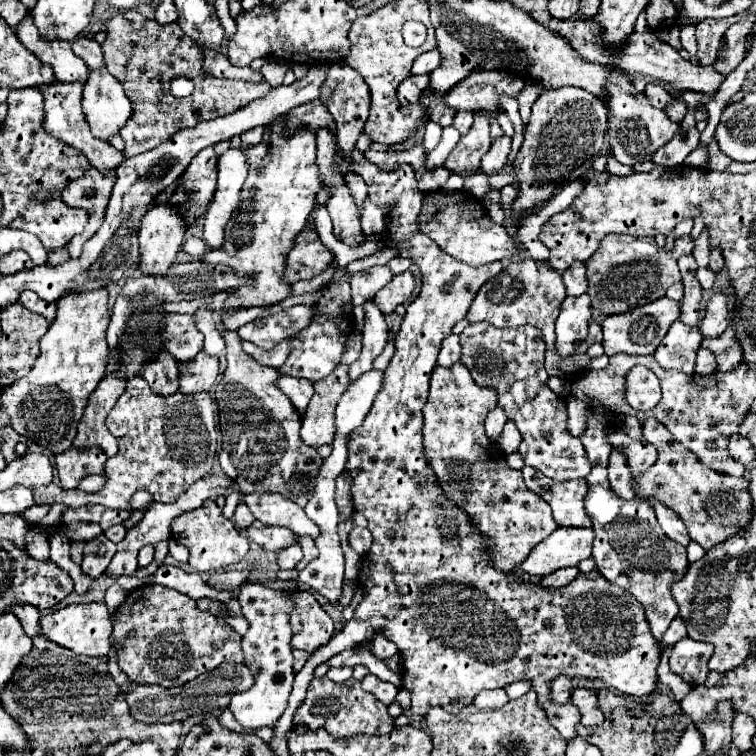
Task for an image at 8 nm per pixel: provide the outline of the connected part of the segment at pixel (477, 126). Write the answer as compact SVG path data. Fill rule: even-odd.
M478 110L474 112L474 124L468 134L460 136L458 144L450 152L444 168L456 174L472 174L480 168L480 158L490 148L490 112Z

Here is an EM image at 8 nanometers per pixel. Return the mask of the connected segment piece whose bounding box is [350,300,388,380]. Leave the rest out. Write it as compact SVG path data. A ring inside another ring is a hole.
M366 300L364 326L362 326L362 354L354 364L350 364L350 380L354 380L354 376L372 368L374 358L384 350L386 336L388 336L388 326L384 314L374 304L374 300Z

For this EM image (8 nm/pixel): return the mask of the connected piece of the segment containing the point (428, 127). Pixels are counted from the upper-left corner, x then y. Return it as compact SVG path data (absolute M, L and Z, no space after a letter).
M428 121L425 125L425 134L424 134L424 150L426 152L432 152L436 146L438 146L438 142L440 142L442 135L442 127L432 121Z

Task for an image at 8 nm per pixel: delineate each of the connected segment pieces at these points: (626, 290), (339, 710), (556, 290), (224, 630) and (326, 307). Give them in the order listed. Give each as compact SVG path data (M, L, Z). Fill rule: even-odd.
M626 234L604 236L598 250L586 260L586 278L588 278L586 294L592 300L592 308L604 316L610 316L634 310L638 306L662 298L672 284L682 282L676 262L682 254L690 252L692 252L690 236L678 238L672 252L664 252L662 248L658 248L654 238L636 238Z
M314 678L308 686L308 694L304 698L304 704L294 714L294 724L306 724L308 728L326 728L336 738L354 736L358 732L366 734L388 734L394 728L394 718L390 718L388 708L384 704L378 704L370 692L360 688L360 682L350 678L346 682L332 682L328 678Z
M532 258L510 262L490 284L484 284L474 298L466 320L468 322L490 322L496 328L506 326L522 326L532 324L542 330L544 342L548 350L554 350L554 320L558 316L558 308L566 298L562 276L548 264Z
M160 584L140 586L126 596L112 618L112 640L118 646L118 666L132 682L172 688L214 670L222 662L244 662L240 648L242 636L224 620L198 610L196 602L178 590ZM130 630L134 630L134 636L128 636Z
M338 270L334 274L334 278L330 280L330 284L322 290L322 298L314 306L314 318L312 318L310 326L304 328L302 332L298 332L296 340L292 342L292 352L280 368L282 374L294 376L294 378L306 378L310 382L318 382L318 380L326 378L340 364L346 336L352 332L350 322L344 318L344 314L352 310L348 278L350 276L342 274L342 270ZM344 304L348 304L348 306L344 306Z

